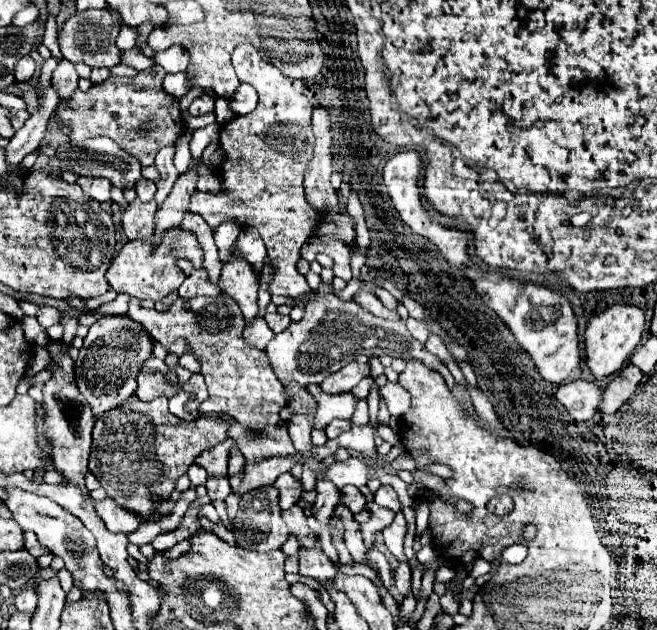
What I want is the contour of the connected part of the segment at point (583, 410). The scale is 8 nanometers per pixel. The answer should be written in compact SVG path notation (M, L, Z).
M576 379L562 383L556 391L556 399L568 409L574 421L588 421L596 413L600 413L600 399L604 395L604 387L596 381Z

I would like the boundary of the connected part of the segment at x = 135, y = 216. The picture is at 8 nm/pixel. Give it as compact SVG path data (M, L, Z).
M140 199L132 201L122 213L122 229L128 239L148 239L154 231L156 201L142 203Z

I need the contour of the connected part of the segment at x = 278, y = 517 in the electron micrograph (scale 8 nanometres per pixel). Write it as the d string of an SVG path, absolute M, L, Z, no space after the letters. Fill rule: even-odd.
M268 485L268 487L260 487L260 489L244 493L240 499L240 511L236 513L232 527L236 533L246 535L244 541L238 541L238 545L244 549L254 549L254 551L264 551L264 553L272 549L280 549L284 541L288 539L288 527L282 521L280 493L276 491L276 487Z

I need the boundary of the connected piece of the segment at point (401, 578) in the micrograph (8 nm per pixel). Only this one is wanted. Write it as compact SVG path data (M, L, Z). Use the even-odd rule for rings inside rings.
M398 563L396 571L394 571L394 581L396 581L396 589L400 591L400 595L406 595L410 591L410 565L408 563Z

